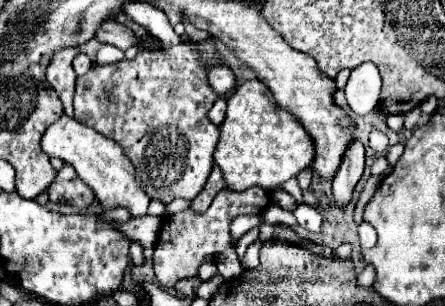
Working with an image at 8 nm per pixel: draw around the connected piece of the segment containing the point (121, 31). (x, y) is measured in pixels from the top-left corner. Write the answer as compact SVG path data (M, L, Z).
M106 20L98 30L96 30L96 38L102 44L112 44L120 50L128 50L132 46L138 46L138 40L134 36L134 32L130 28L126 28L124 24L118 24L114 20Z

